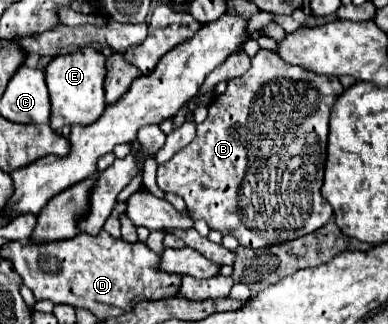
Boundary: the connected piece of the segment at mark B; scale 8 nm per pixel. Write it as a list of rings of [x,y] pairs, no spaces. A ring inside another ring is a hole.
[[[260,49],[248,73],[228,81],[226,93],[210,103],[208,117],[198,125],[194,141],[168,163],[158,165],[158,187],[180,195],[194,219],[204,219],[210,229],[234,235],[242,245],[250,245],[252,249],[292,241],[320,229],[332,217],[332,207],[320,195],[320,187],[324,179],[328,119],[342,91],[344,87],[336,77],[316,75],[284,63],[274,51]]]

